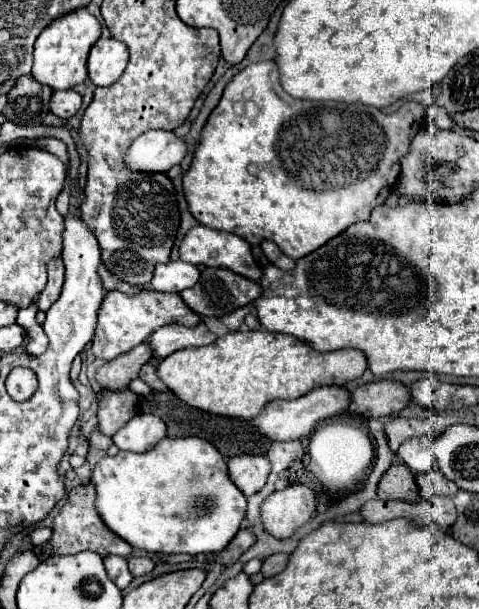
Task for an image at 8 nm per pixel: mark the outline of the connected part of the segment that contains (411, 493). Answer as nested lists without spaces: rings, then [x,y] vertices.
[[[393,464],[381,478],[377,496],[381,500],[407,500],[411,504],[421,500],[419,486],[413,472],[405,464]]]

